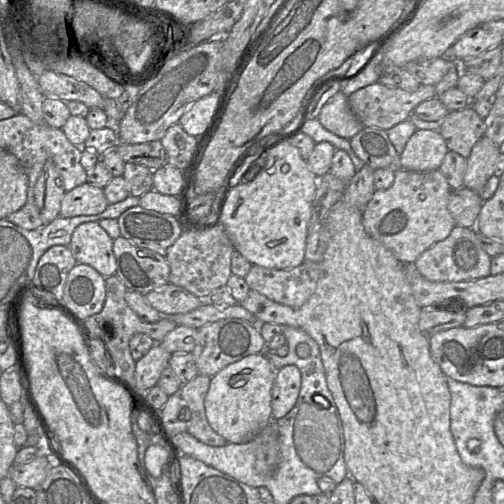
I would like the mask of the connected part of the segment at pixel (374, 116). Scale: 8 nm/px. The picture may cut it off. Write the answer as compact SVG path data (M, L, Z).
M379 82L363 87L348 96L348 103L364 127L388 130L407 120L414 109L423 101L436 97L435 85L420 85L414 91L392 88Z

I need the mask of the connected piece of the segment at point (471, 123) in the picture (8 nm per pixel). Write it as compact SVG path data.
M473 106L449 111L441 120L439 132L443 136L449 151L468 158L475 144L485 135L486 124Z

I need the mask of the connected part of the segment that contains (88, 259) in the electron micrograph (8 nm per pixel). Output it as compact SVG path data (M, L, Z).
M86 222L74 230L68 247L78 264L89 265L107 278L116 274L113 241L98 222Z

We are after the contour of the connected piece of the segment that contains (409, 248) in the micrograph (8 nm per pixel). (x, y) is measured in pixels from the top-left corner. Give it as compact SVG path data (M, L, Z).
M439 169L396 171L391 187L376 190L363 209L363 227L368 235L391 250L402 263L414 263L426 249L447 238L457 225L448 209L451 190Z

